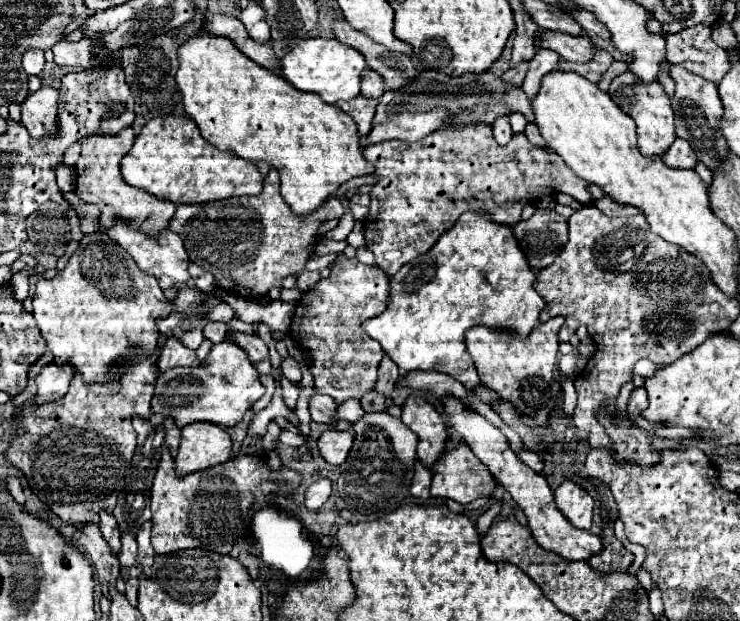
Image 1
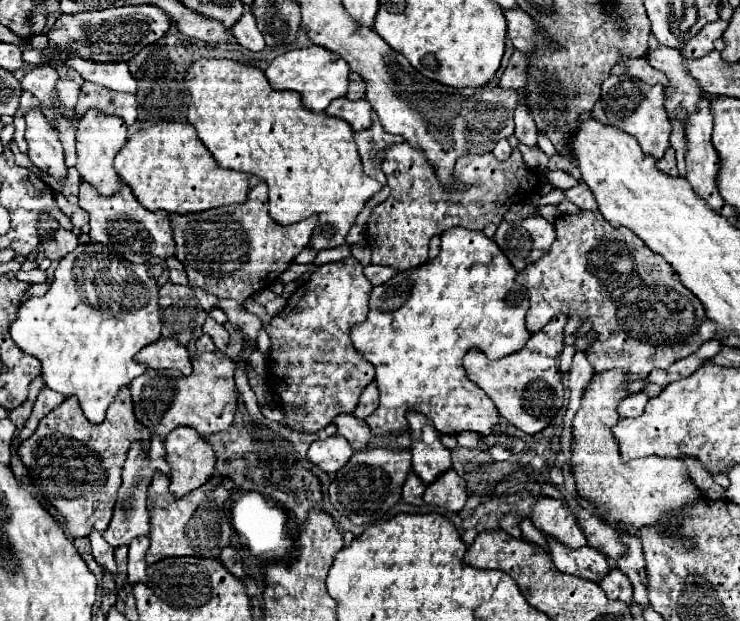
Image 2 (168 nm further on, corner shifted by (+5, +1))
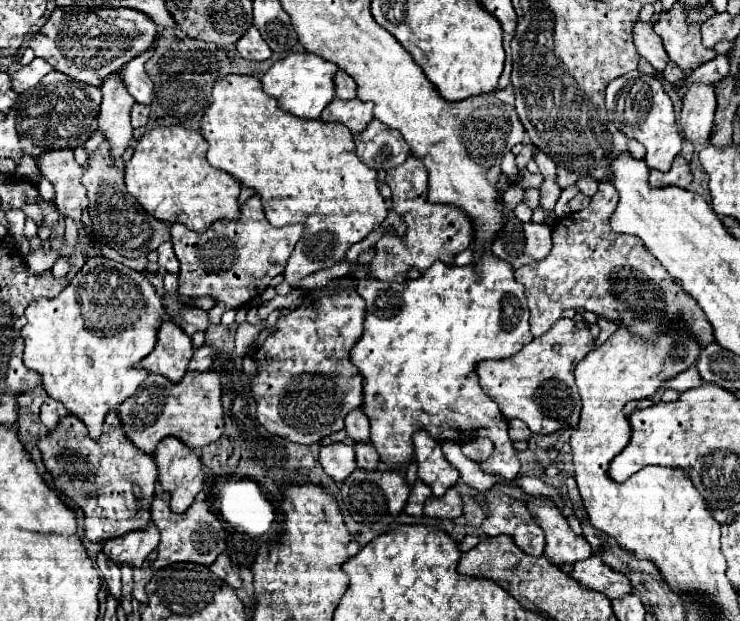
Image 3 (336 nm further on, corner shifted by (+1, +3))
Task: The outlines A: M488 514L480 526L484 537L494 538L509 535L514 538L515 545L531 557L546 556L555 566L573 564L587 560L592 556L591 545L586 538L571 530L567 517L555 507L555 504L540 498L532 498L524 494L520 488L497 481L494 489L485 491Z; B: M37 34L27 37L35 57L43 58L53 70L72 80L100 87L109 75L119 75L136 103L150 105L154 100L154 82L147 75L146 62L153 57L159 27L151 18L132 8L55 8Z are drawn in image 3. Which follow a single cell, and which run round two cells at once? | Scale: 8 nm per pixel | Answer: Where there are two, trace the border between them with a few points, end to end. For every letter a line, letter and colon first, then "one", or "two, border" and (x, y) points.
A: two, border (494, 489), (507, 492), (526, 504), (529, 514), (544, 533), (544, 555)
B: two, border (155, 42), (134, 57), (114, 73)

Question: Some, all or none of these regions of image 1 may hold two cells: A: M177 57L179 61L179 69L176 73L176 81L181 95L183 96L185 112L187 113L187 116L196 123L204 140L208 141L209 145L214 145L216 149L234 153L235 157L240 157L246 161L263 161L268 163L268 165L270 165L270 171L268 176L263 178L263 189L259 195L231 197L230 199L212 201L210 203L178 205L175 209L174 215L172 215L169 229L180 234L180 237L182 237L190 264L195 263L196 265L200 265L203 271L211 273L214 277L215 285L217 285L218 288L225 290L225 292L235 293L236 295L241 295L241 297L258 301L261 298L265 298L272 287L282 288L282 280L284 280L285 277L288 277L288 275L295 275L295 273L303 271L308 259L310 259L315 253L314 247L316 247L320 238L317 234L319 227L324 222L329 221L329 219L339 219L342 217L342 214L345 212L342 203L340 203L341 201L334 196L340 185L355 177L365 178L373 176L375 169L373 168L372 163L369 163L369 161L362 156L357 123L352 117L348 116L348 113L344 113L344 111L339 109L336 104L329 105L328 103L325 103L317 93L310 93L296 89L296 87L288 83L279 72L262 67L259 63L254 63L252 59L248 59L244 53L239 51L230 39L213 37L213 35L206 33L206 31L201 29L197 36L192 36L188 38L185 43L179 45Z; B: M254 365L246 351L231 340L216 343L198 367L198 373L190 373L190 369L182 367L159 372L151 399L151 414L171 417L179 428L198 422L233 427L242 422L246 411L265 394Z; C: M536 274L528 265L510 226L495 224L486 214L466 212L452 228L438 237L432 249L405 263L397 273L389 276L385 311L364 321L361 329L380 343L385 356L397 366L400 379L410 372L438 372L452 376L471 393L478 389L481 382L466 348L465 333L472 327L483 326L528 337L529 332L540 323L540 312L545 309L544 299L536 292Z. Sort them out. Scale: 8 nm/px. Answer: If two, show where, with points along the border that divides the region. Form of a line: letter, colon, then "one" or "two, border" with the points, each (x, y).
A: two, border (270, 168), (273, 167), (278, 173), (281, 197), (298, 216), (313, 212), (333, 196)
B: one
C: one

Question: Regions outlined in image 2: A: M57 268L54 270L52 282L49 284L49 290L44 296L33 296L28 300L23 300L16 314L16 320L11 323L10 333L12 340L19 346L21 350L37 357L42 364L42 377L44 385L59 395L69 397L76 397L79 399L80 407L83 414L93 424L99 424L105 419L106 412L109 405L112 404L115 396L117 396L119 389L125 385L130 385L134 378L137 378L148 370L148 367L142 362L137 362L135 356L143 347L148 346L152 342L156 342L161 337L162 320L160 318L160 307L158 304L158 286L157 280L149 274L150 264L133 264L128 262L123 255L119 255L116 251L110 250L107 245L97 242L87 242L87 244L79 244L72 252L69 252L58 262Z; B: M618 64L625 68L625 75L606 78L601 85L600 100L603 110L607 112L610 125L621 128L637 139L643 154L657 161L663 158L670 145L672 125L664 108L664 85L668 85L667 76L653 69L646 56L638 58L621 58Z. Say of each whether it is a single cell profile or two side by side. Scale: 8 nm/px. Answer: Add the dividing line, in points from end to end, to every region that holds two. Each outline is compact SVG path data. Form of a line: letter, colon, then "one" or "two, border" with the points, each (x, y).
A: one
B: two, border (625, 75), (636, 77), (650, 84), (660, 83), (663, 85)

